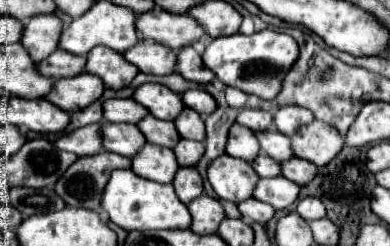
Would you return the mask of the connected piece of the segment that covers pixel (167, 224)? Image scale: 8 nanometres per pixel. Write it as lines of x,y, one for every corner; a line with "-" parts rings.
113,170
107,186
105,186
105,194
101,196
101,210
107,212
109,220
115,222
117,226
121,226
123,230
159,230
159,228
189,228
191,224
191,216
187,206
177,198
175,190
171,184
159,184
153,180
145,180
141,176
137,176
133,170

